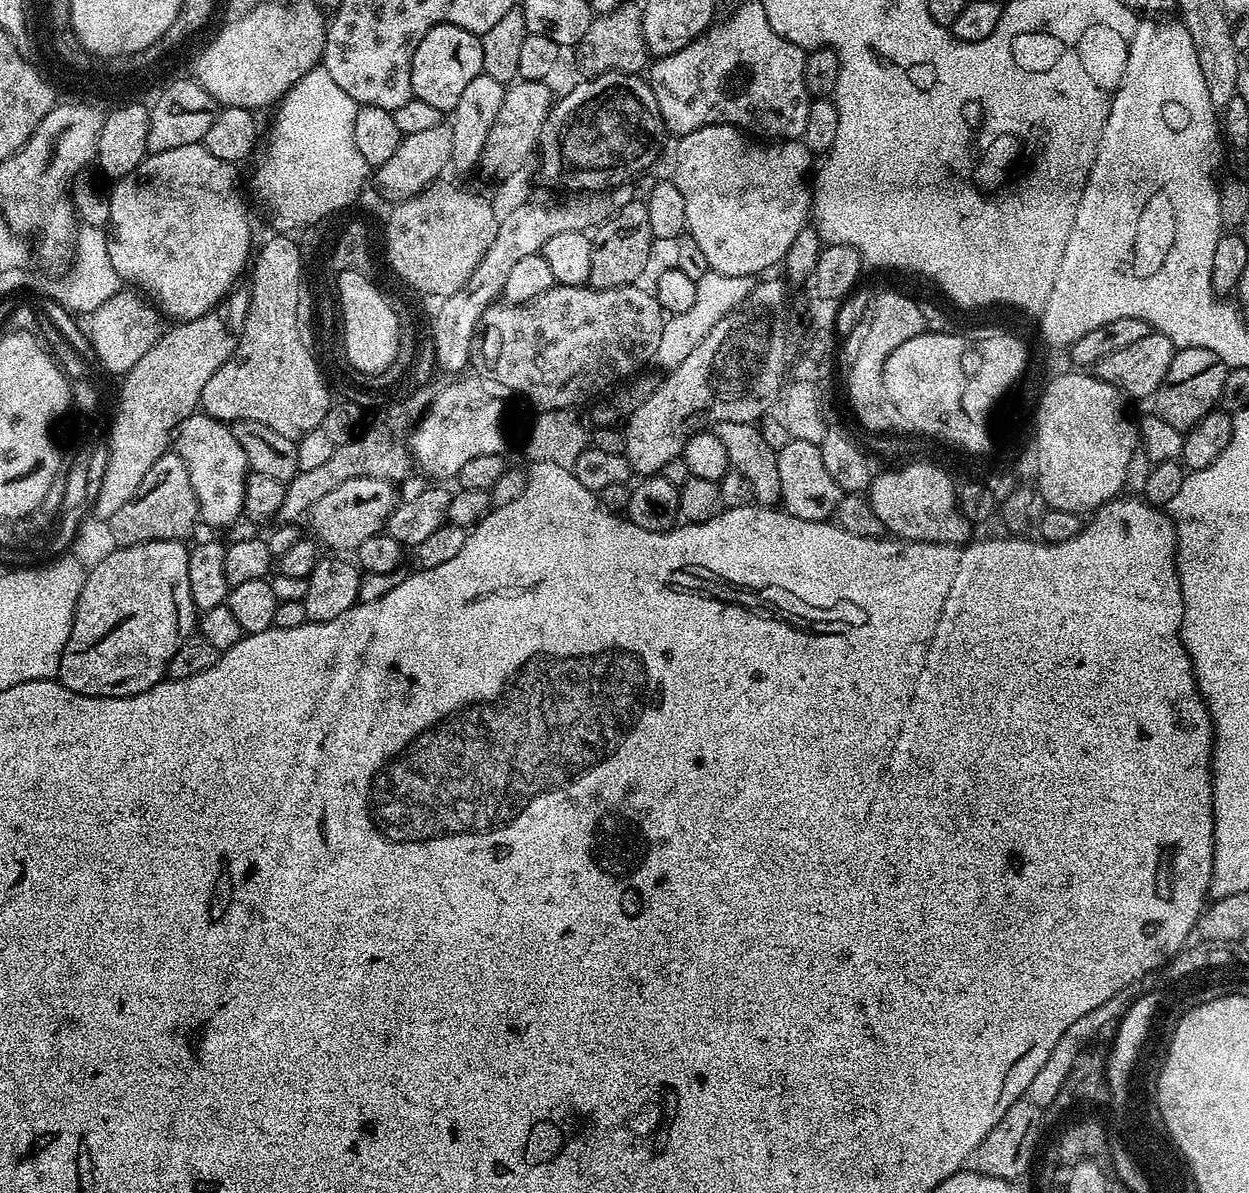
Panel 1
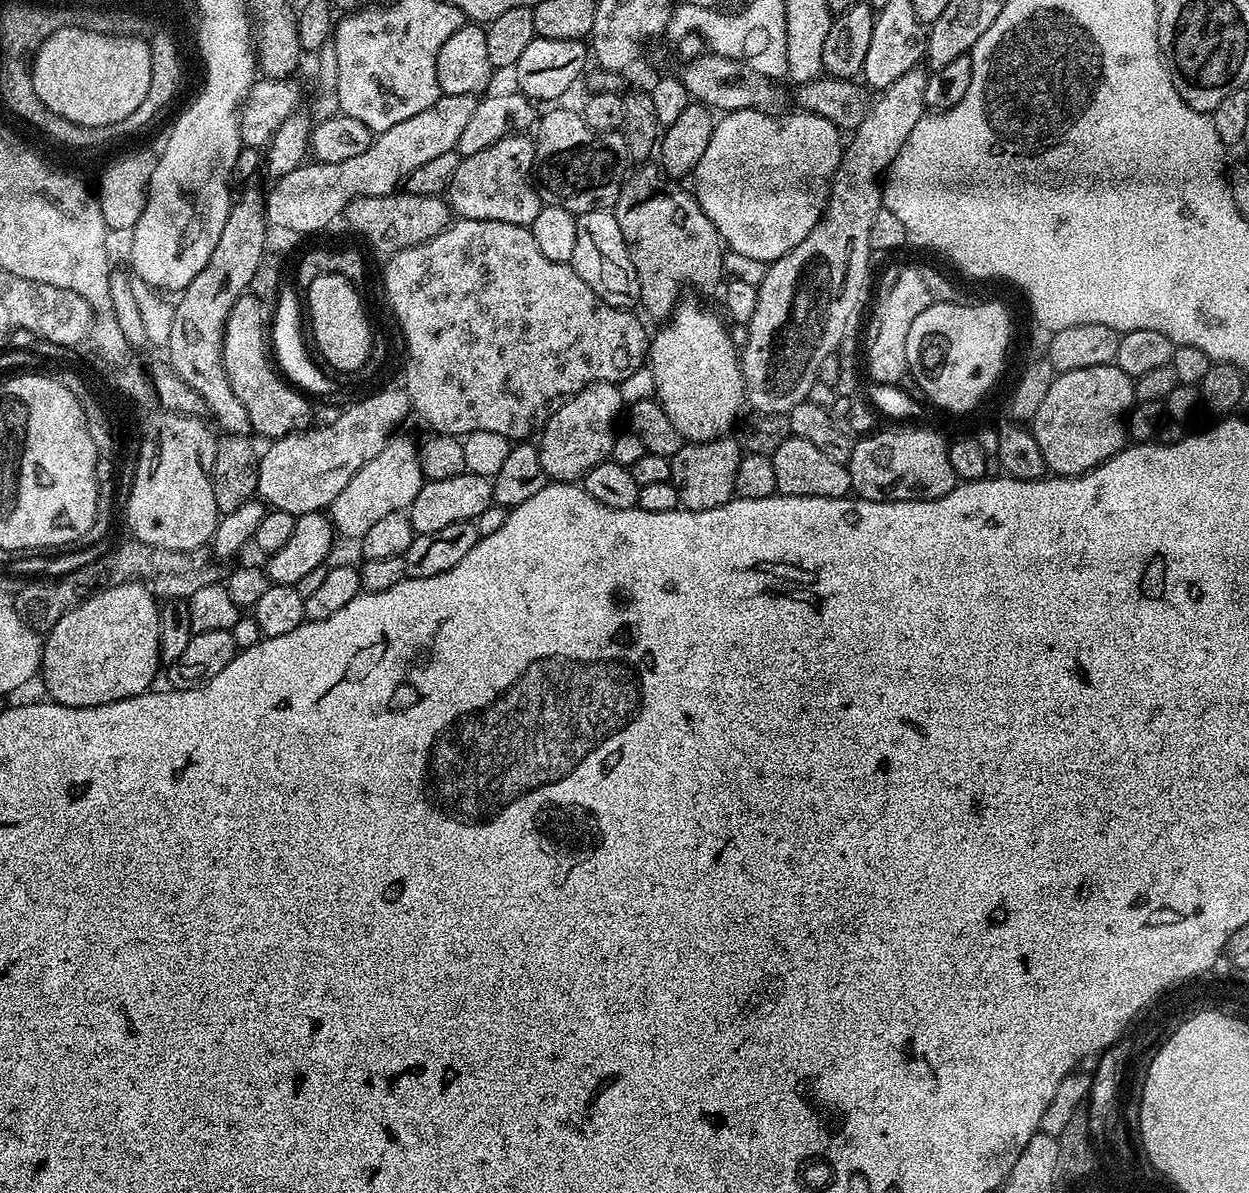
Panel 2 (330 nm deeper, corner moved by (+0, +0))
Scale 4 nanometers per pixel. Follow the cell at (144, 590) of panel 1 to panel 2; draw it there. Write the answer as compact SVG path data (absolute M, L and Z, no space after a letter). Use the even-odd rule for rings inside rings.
M130 580L126 584L101 588L62 614L55 626L48 629L42 644L39 675L44 676L44 688L52 695L49 697L57 704L85 708L118 702L149 691L155 685L152 683L156 680L156 671L162 668L160 609L157 597L145 584Z

